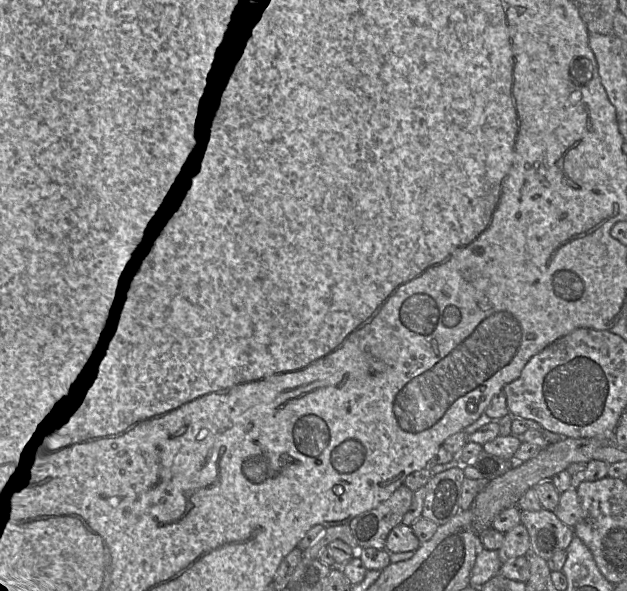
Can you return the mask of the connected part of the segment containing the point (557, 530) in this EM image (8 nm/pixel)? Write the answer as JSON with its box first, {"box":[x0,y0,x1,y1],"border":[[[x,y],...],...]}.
{"box":[521,509,575,561],"border":[[[541,509],[540,511],[522,510],[521,524],[525,526],[530,538],[530,551],[548,561],[559,551],[566,551],[575,534],[572,528],[562,523],[554,512]]]}

